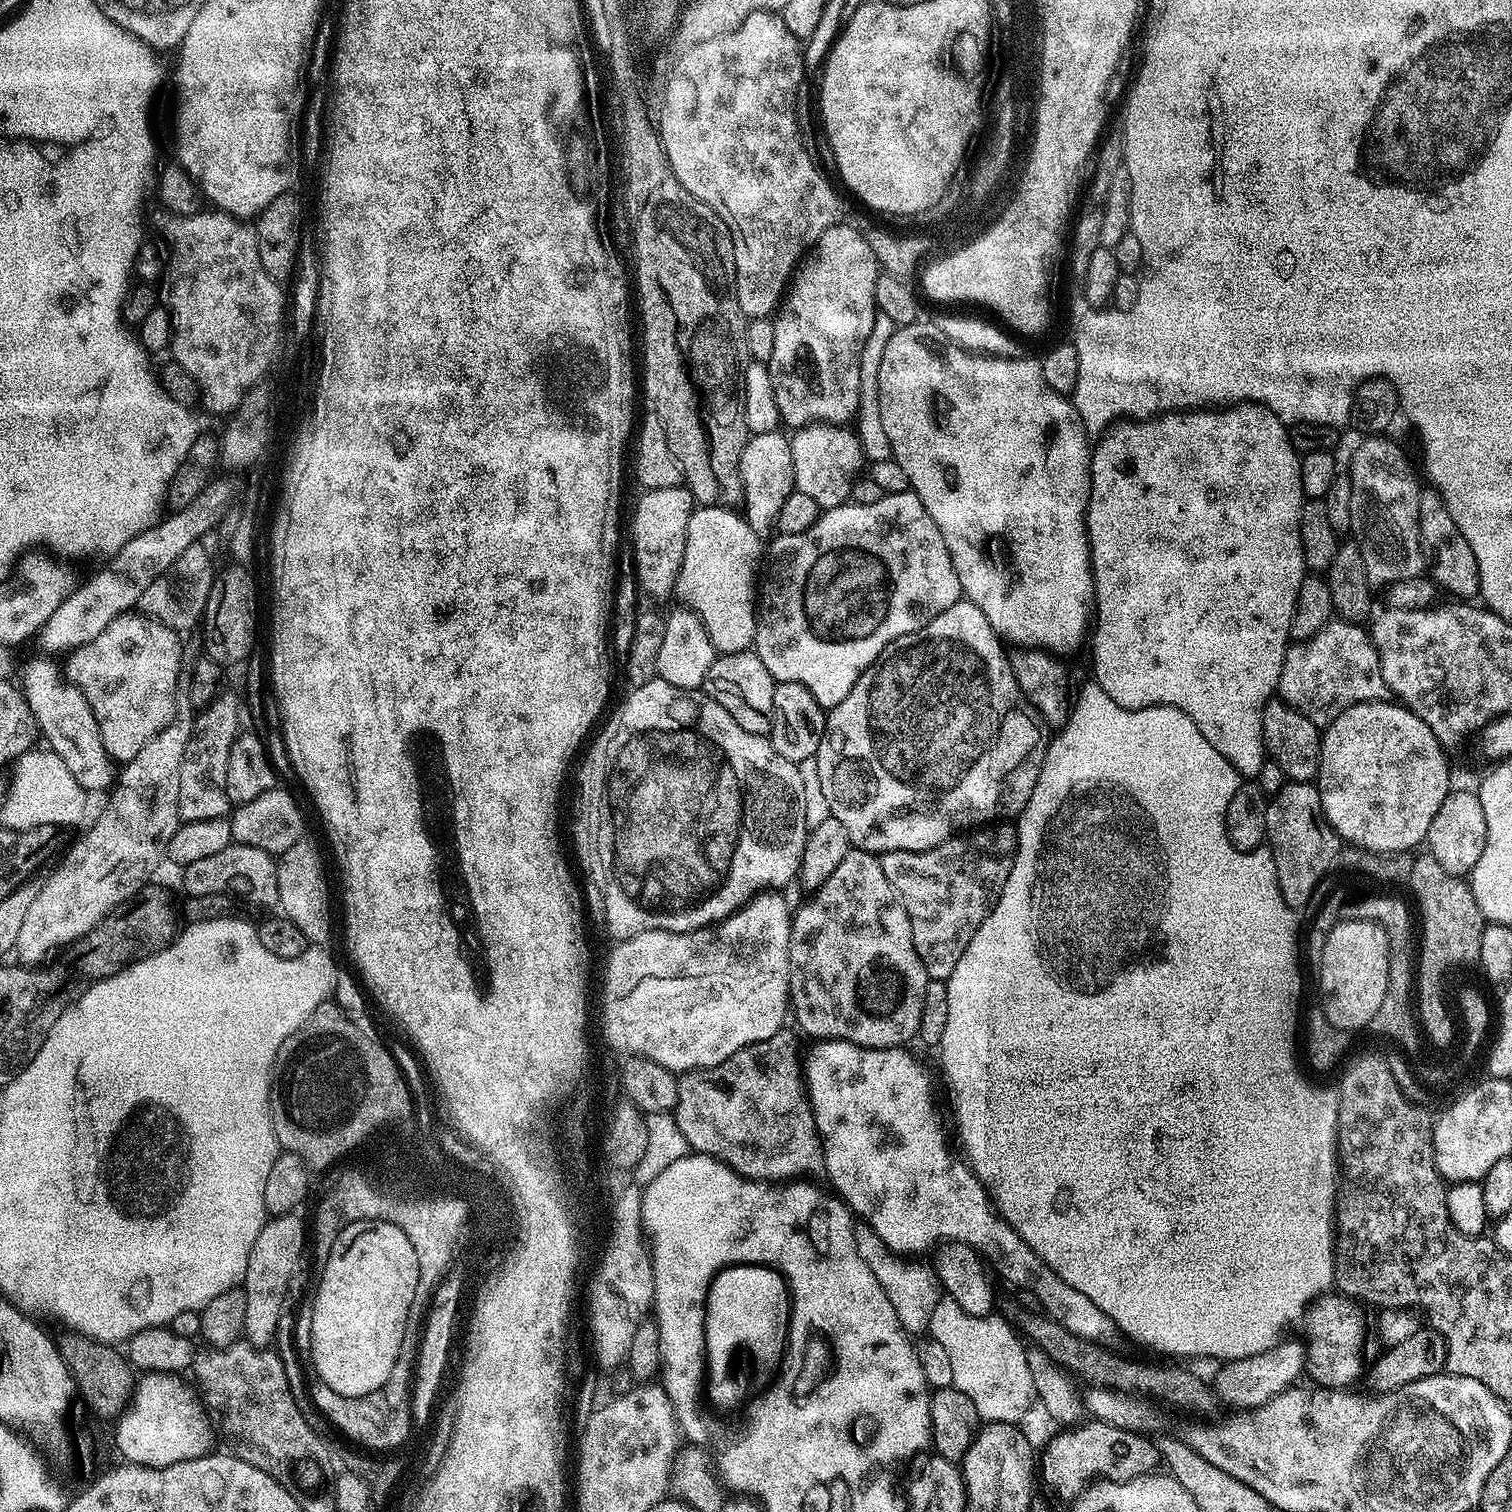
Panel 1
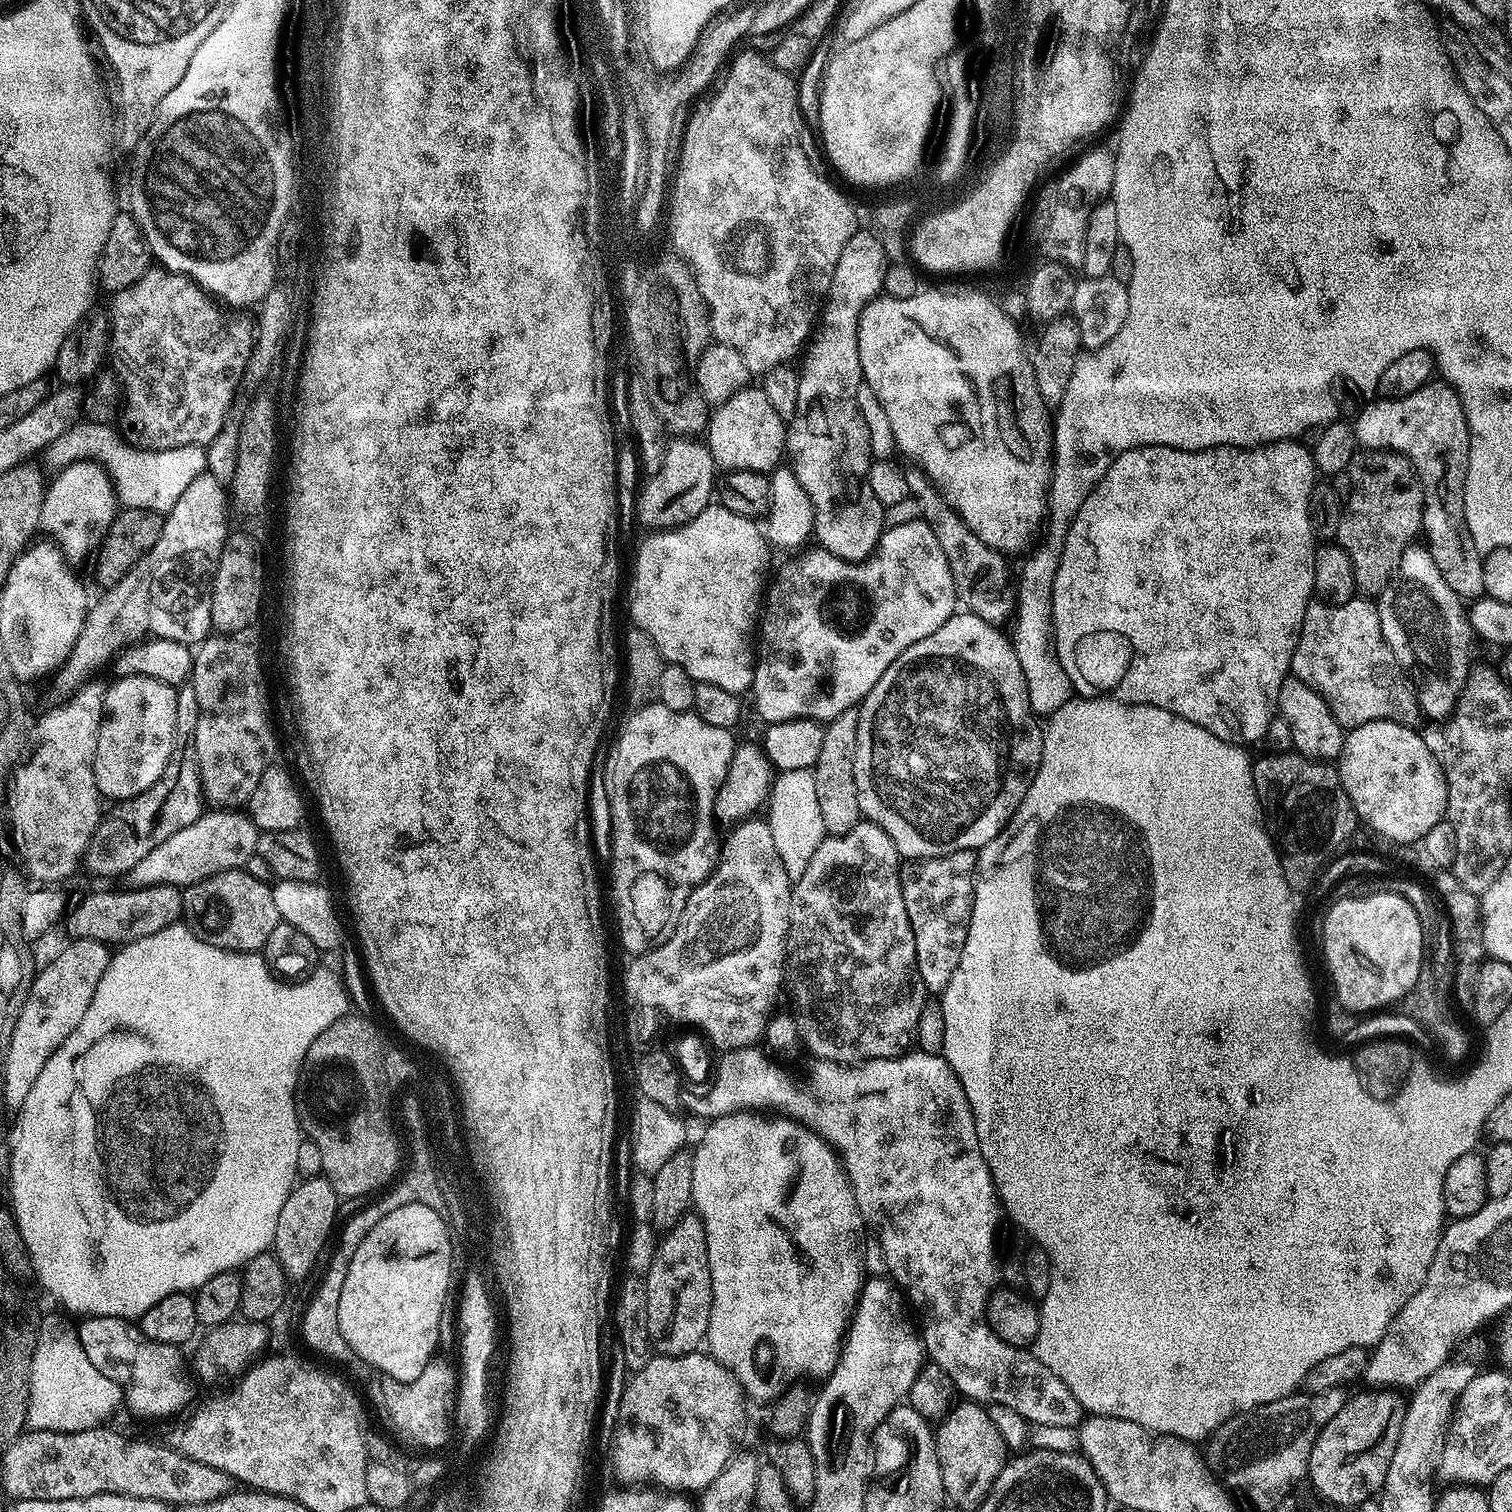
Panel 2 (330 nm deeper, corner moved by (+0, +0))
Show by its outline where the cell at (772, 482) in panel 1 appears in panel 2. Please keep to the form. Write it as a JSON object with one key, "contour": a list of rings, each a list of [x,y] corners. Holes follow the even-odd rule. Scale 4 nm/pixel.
{"contour":[[[745,386],[711,413],[706,443],[721,469],[771,473],[786,456],[786,422],[778,418],[763,387]]]}

